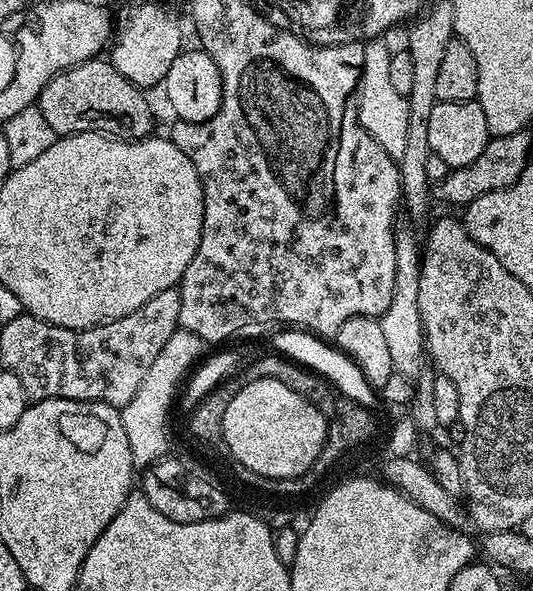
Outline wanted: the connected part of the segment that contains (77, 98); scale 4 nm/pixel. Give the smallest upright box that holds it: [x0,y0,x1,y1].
[36,59,155,141]

